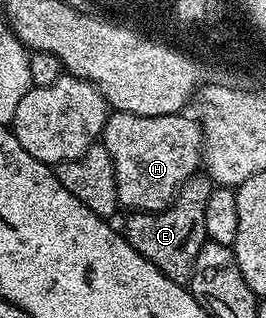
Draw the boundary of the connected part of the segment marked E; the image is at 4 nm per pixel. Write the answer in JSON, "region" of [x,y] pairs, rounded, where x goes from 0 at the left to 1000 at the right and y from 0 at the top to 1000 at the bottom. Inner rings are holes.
{"region":[[[771,544],[726,547],[673,588],[650,635],[609,664],[515,664],[477,673],[466,736],[496,783],[526,796],[602,858],[628,865],[647,884],[699,896],[722,871],[722,846],[737,833],[737,796],[778,764],[767,720],[767,645],[789,610],[805,604],[808,579]]]}

